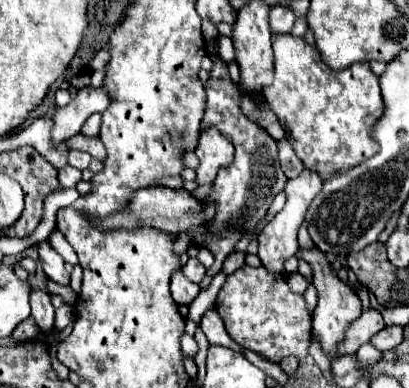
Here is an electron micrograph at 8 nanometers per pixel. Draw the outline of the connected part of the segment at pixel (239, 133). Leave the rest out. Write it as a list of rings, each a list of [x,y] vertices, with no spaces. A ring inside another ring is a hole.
[[[208,53],[208,57],[214,61],[214,67],[208,71],[210,77],[204,83],[206,109],[204,109],[204,117],[202,117],[202,123],[200,123],[200,131],[208,129],[208,127],[216,127],[222,135],[226,135],[234,143],[236,157],[230,165],[226,165],[218,171],[218,177],[214,179],[214,185],[212,185],[210,193],[204,197],[206,203],[214,203],[214,207],[216,207],[214,219],[208,221],[200,229],[196,227],[196,229],[188,231],[192,243],[196,247],[206,247],[216,259],[212,269],[206,275],[208,279],[202,281],[206,285],[220,271],[224,257],[234,253],[234,245],[238,243],[238,239],[242,239],[244,235],[258,229],[258,223],[268,213],[268,207],[270,207],[272,199],[288,183],[288,177],[284,175],[284,171],[280,169],[280,163],[278,163],[276,141],[272,137],[268,137],[264,129],[260,129],[256,123],[252,123],[242,113],[240,91],[232,83],[232,79],[228,75],[228,67],[220,59],[220,55],[218,53]]]

